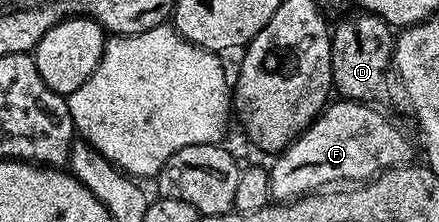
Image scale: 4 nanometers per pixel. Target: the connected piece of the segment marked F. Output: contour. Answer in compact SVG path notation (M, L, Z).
M334 102L325 105L308 128L275 155L276 163L270 166L273 199L302 198L337 184L364 184L385 170L413 161L411 140L380 108L366 102Z

